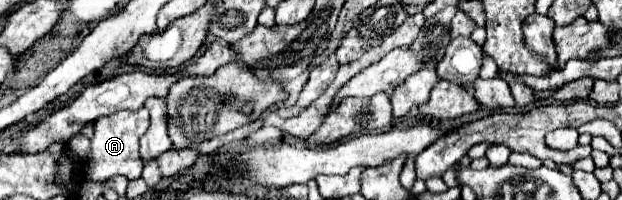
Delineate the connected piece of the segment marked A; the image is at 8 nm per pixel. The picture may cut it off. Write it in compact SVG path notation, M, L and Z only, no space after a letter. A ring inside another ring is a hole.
M142 107L138 111L116 111L112 115L100 117L94 121L94 137L92 137L92 153L88 161L88 179L96 183L104 183L114 175L124 175L128 179L138 179L142 173L142 159L138 155L138 139L148 129L148 109Z

